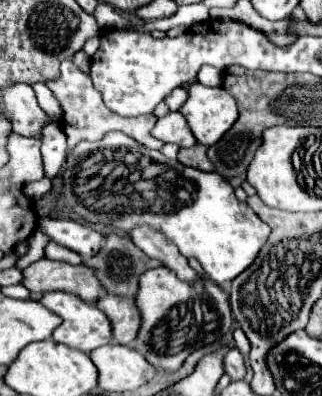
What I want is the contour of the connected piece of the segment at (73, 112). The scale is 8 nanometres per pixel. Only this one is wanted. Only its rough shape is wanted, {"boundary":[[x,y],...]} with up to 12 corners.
{"boundary":[[60,65],[48,83],[64,109],[68,149],[122,131],[148,149],[154,115],[112,113],[90,77]]}

